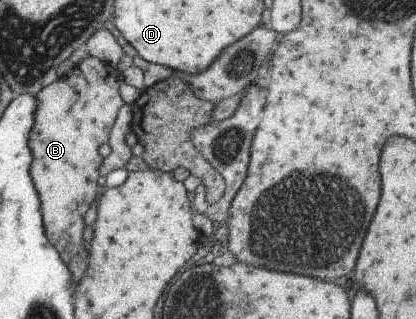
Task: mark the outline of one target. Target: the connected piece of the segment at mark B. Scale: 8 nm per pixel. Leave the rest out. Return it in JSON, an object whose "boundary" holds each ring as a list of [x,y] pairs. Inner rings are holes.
{"boundary":[[[88,55],[68,77],[61,77],[38,95],[39,106],[35,114],[37,123],[30,142],[31,150],[34,152],[31,176],[34,177],[39,198],[43,200],[47,236],[51,236],[51,244],[55,244],[59,252],[65,252],[63,256],[67,256],[67,264],[71,264],[71,272],[75,272],[75,284],[79,284],[89,270],[91,254],[85,248],[85,214],[89,212],[99,190],[99,168],[104,160],[99,154],[99,146],[110,140],[119,111],[125,104],[119,92],[122,81],[123,77],[117,68]]]}

